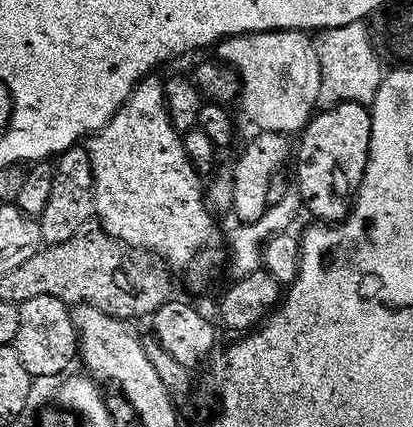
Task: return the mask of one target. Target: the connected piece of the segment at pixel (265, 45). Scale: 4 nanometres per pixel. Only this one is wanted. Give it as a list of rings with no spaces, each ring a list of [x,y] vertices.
[[[282,29],[271,33],[231,37],[220,42],[215,52],[216,60],[228,65],[237,74],[241,83],[239,105],[245,108],[246,115],[258,125],[256,128],[260,132],[297,135],[312,120],[318,108],[321,71],[317,47],[314,38],[308,32]]]

